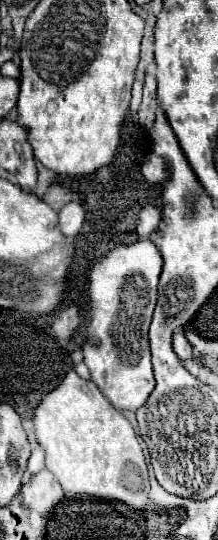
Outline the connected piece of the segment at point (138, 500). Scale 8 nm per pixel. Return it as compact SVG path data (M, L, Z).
M73 369L69 371L61 385L43 397L35 409L33 423L37 443L47 451L47 469L67 493L121 501L137 511L147 507L147 467L145 461L133 461L143 459L137 435L93 381L81 379Z

